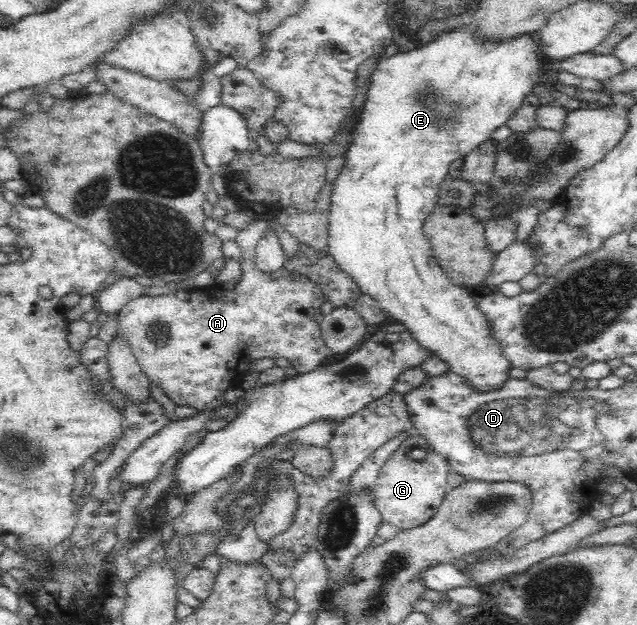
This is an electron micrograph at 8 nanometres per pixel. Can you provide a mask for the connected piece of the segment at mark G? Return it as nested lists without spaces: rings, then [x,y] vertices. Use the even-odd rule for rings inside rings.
[[[411,435],[389,455],[373,486],[377,510],[382,520],[400,531],[423,526],[439,510],[445,495],[453,488],[447,482],[450,466],[423,435]]]

